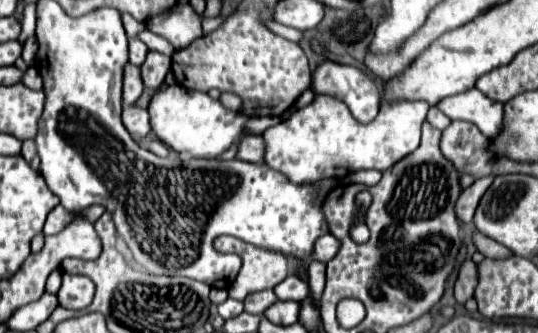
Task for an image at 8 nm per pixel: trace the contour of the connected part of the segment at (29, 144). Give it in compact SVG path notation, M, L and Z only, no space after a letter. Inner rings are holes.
M25 140L25 142L23 142L21 156L29 162L29 166L33 166L33 170L37 170L37 168L39 168L39 154L37 154L35 140Z

